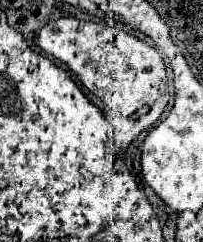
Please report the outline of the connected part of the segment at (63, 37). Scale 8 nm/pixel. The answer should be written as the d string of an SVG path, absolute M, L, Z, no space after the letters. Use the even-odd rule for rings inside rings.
M62 17L48 23L36 35L36 45L40 51L60 59L88 91L104 101L104 109L114 125L114 143L120 149L118 159L122 159L122 153L144 129L160 119L170 101L166 69L160 53L120 27ZM128 117L132 117L132 127L128 127Z

